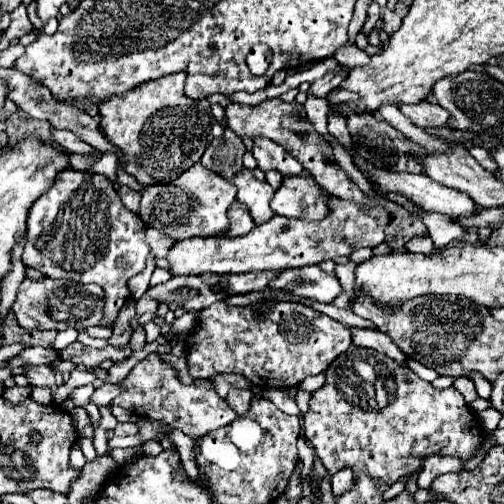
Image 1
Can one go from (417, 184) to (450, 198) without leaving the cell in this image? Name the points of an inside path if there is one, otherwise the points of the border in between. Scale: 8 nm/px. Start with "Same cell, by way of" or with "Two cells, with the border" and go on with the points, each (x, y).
Same cell, by way of (434, 192)

